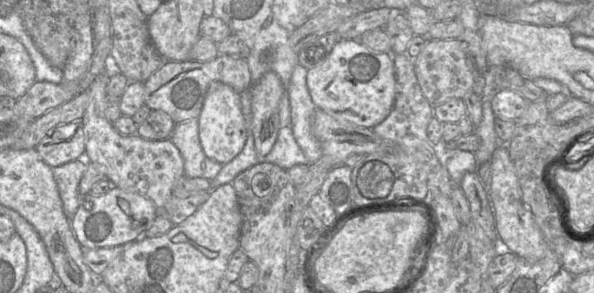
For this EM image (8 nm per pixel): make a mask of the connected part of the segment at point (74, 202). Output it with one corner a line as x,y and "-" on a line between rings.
78,159
52,168
53,176
63,202
64,213
70,221
81,204
79,184
87,169
87,165
87,161

